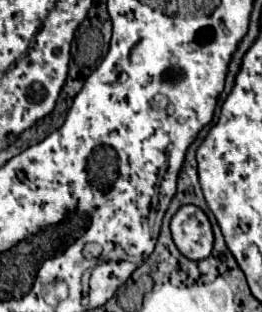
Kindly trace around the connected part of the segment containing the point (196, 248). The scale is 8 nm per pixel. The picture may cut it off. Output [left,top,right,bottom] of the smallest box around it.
[171,205,213,261]

